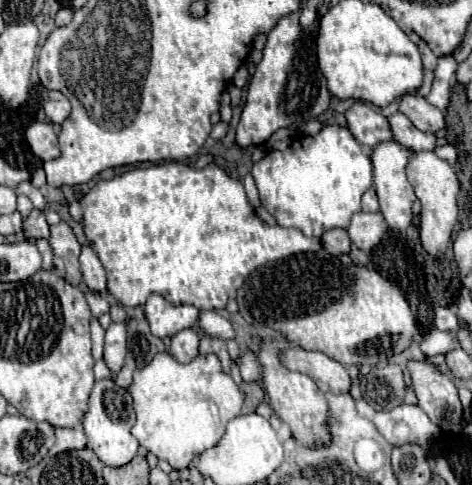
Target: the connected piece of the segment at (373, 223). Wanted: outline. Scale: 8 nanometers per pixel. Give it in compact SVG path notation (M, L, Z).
M356 213L348 227L348 235L352 245L356 245L360 251L370 251L380 243L386 229L388 227L384 225L380 213Z

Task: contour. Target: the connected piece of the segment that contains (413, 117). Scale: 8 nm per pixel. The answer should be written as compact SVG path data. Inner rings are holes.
M406 93L400 101L398 107L400 113L404 113L416 129L424 131L424 133L436 133L438 129L444 129L444 113L440 109L436 109L434 105L430 105L424 97L414 95L414 93Z

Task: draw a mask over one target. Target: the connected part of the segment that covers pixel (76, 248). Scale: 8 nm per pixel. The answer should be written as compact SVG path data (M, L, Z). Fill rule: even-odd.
M60 221L58 225L50 227L50 245L54 249L54 267L56 271L70 283L80 285L82 283L82 271L80 271L80 253L82 245L76 239L74 231L66 221Z

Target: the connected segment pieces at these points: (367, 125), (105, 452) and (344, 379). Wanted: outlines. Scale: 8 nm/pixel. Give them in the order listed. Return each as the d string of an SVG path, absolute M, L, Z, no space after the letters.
M356 101L344 113L344 117L346 117L350 133L354 135L356 141L360 141L360 145L376 147L378 143L392 139L390 125L388 125L386 117L362 101Z
M102 379L94 383L94 389L90 393L88 411L82 419L84 433L88 437L88 449L92 449L98 459L108 467L122 467L130 463L136 457L138 441L130 435L130 429L134 425L134 409L132 409L132 397L126 389L116 387L112 379Z
M290 347L282 355L282 363L292 371L310 375L316 381L316 385L320 387L320 391L324 391L324 393L330 391L330 393L340 395L340 393L350 391L350 375L348 375L346 367L340 365L338 361L332 361L324 353Z

